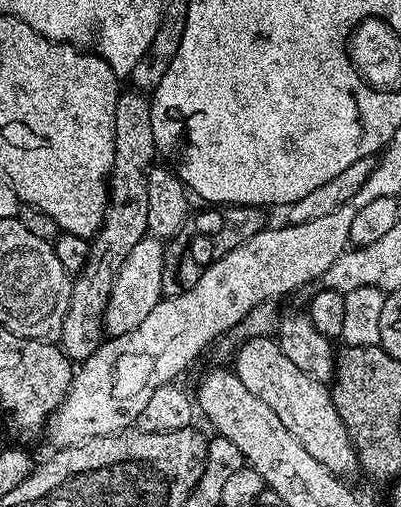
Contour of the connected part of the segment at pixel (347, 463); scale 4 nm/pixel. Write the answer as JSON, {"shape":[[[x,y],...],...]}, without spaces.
{"shape":[[[274,338],[249,339],[240,347],[243,348],[236,353],[233,364],[235,376],[241,381],[241,385],[245,385],[245,389],[249,389],[249,393],[253,393],[253,397],[261,397],[261,401],[265,401],[265,405],[269,405],[269,409],[273,409],[273,413],[281,417],[281,425],[285,425],[285,429],[289,429],[289,433],[293,433],[293,437],[297,437],[297,441],[305,445],[305,453],[309,453],[309,457],[317,457],[317,461],[321,461],[321,465],[329,468],[334,475],[347,477],[351,470],[356,470],[355,447],[345,429],[345,421],[341,421],[341,416],[333,405],[328,384],[309,377],[309,373],[301,373],[301,369],[297,369],[297,365],[293,365],[293,361],[289,361],[289,357],[281,353]]]}

